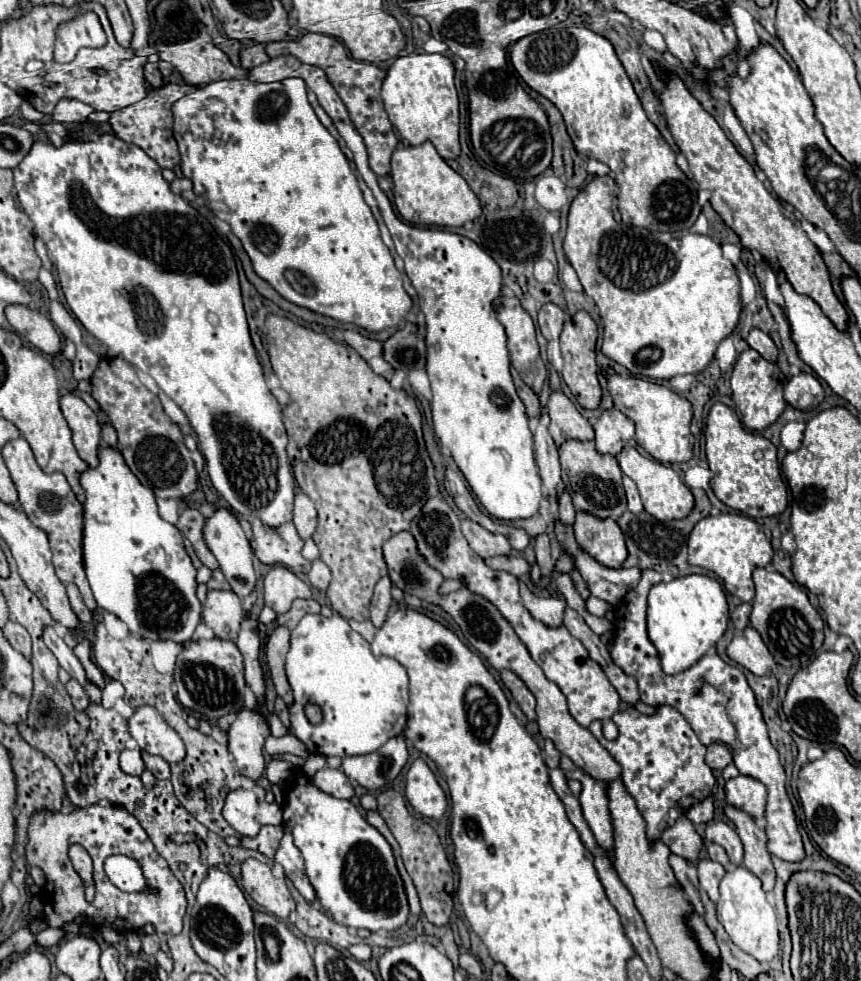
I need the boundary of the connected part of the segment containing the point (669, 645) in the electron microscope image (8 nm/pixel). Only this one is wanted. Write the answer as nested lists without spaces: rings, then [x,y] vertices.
[[[692,574],[692,576],[674,578],[672,582],[660,582],[650,588],[648,636],[660,654],[662,670],[666,674],[678,674],[678,672],[688,670],[692,664],[696,664],[708,652],[708,648],[712,648],[724,636],[726,626],[728,626],[728,602],[726,602],[726,594],[724,594],[722,586],[718,584],[718,580],[714,580],[710,576]]]

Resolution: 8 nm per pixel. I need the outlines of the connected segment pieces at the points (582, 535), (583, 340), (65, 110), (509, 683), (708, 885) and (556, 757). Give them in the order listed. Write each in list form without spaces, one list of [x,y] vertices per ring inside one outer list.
[[[576,512],[574,536],[586,554],[608,568],[620,568],[628,556],[622,530],[612,518],[598,520],[586,512]]]
[[[580,310],[580,312],[566,318],[564,330],[560,334],[560,350],[562,350],[562,356],[564,356],[562,378],[564,378],[572,396],[578,400],[578,404],[582,408],[598,408],[600,396],[602,396],[602,390],[600,390],[600,384],[598,384],[598,378],[596,378],[596,374],[598,374],[596,354],[594,354],[596,336],[598,336],[596,330],[598,330],[596,322],[590,318],[590,314]]]
[[[60,100],[52,118],[54,118],[54,122],[62,122],[62,124],[86,122],[88,114],[92,114],[92,112],[94,112],[94,108],[78,102],[78,100]]]
[[[500,670],[500,678],[504,682],[504,686],[512,692],[514,700],[518,702],[518,706],[522,708],[522,712],[526,714],[528,720],[536,720],[536,698],[532,696],[532,692],[526,688],[526,684],[510,670]]]
[[[700,860],[698,862],[698,876],[700,876],[700,886],[706,890],[712,902],[718,900],[718,884],[724,878],[726,870],[712,860]]]
[[[546,740],[546,746],[544,746],[544,762],[548,768],[556,768],[560,764],[560,752],[556,750],[554,742],[552,740]]]

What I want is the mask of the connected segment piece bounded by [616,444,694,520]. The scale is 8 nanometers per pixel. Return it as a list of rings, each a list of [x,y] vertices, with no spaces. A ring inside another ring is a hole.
[[[630,444],[622,448],[622,452],[616,456],[616,460],[618,460],[622,472],[634,480],[634,484],[640,492],[644,510],[648,514],[652,514],[656,520],[680,520],[690,514],[690,510],[694,506],[694,496],[692,496],[690,488],[682,482],[678,472],[674,472],[670,466],[664,466],[658,460],[638,454],[638,450]]]

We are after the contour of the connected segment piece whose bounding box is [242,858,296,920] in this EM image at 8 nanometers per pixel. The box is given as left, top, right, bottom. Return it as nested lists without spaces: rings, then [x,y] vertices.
[[[250,858],[242,864],[242,888],[262,908],[278,918],[288,918],[296,902],[282,878],[276,878],[268,864]]]

